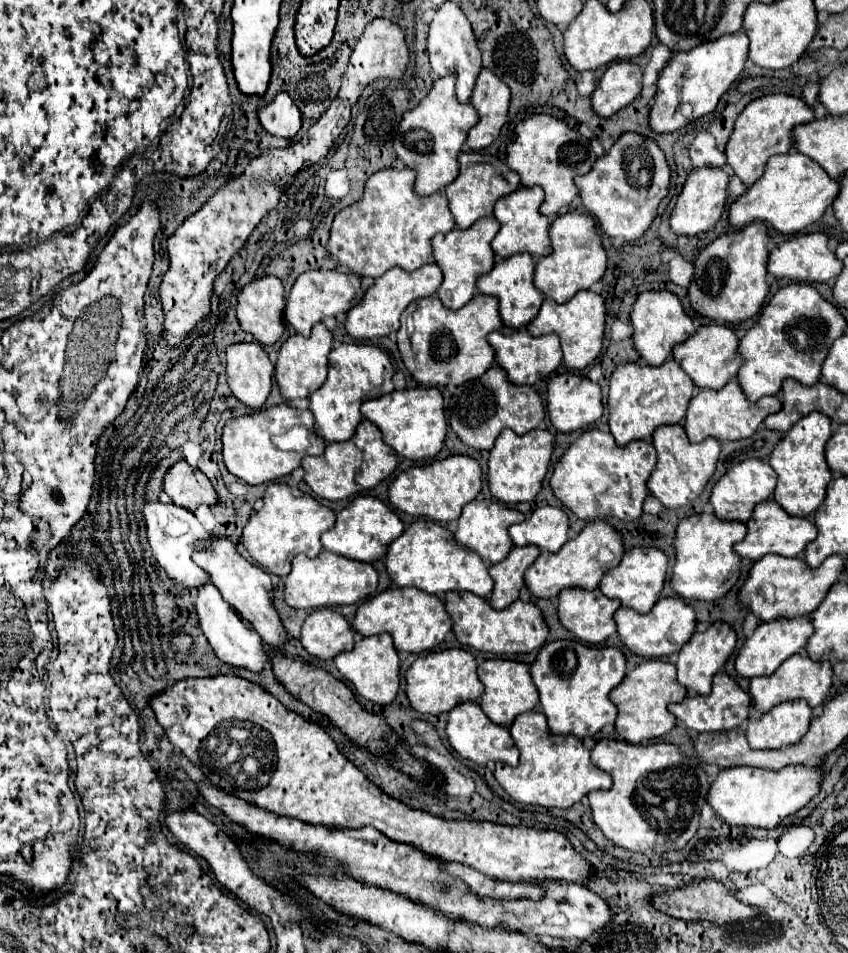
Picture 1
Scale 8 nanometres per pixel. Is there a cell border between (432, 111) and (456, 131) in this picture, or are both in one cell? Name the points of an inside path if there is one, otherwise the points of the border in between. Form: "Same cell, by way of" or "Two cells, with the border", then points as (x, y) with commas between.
Same cell, by way of (443, 126)

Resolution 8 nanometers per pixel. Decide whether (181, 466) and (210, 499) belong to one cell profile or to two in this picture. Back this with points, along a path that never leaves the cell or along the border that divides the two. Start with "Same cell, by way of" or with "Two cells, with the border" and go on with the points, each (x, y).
Same cell, by way of (200, 491)

